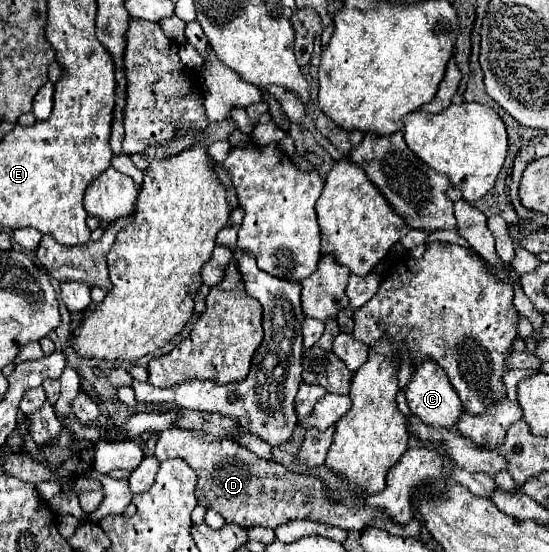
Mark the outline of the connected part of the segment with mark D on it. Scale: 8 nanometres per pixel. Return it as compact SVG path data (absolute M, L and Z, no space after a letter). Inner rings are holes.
M182 427L166 429L160 433L158 445L156 445L156 459L166 461L174 457L184 459L196 473L198 505L218 511L228 525L234 523L244 529L250 529L256 525L276 529L278 525L292 519L308 519L316 511L312 507L312 491L318 491L318 521L336 525L346 531L350 529L362 531L372 519L382 519L378 517L378 513L370 513L366 505L354 503L348 507L348 505L334 503L328 497L328 491L324 489L320 479L292 473L276 461L260 459L246 447L226 437L216 437L204 431L182 429ZM326 515L330 517L330 521L324 519Z

